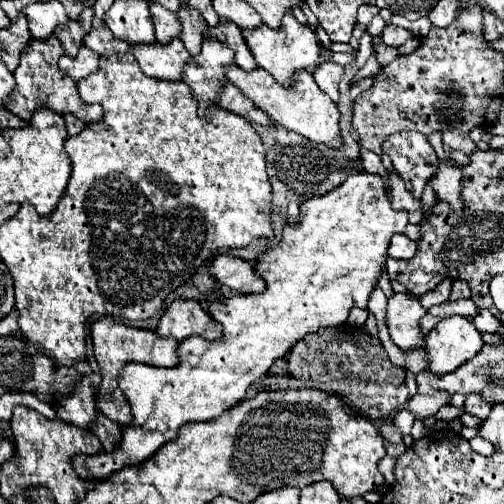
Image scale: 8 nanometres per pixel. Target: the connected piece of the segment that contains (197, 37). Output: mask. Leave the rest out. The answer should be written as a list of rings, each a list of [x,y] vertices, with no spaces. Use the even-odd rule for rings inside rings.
[[[187,8],[179,12],[179,22],[183,24],[183,34],[179,38],[185,44],[187,52],[195,56],[201,50],[201,44],[207,32],[207,22],[203,20],[203,16],[197,10],[187,10]]]

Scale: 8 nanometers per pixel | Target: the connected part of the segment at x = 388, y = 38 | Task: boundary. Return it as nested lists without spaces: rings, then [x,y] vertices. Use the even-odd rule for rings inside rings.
[[[389,24],[389,26],[383,28],[381,36],[383,36],[383,42],[385,42],[387,46],[401,46],[401,44],[407,42],[407,32],[409,32],[409,30],[405,30],[405,28],[399,28],[399,26]]]

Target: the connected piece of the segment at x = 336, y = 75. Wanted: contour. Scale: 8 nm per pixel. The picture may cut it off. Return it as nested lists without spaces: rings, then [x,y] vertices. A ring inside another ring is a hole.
[[[323,62],[313,70],[315,82],[319,84],[319,88],[331,98],[331,100],[339,100],[339,82],[345,74],[345,68],[335,64],[335,62]]]

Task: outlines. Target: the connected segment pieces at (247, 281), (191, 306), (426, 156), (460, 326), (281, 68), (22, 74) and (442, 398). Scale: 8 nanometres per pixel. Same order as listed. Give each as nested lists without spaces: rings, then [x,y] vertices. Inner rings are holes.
[[[221,254],[209,266],[209,272],[223,284],[243,292],[243,294],[259,294],[265,292],[265,280],[255,272],[255,266],[247,260]]]
[[[175,300],[161,316],[157,334],[163,338],[175,338],[179,342],[193,334],[215,340],[223,336],[223,328],[195,300]]]
[[[397,132],[383,142],[383,152],[403,176],[407,190],[419,198],[435,172],[435,150],[429,140],[419,132]]]
[[[451,316],[441,320],[429,334],[425,350],[429,354],[429,370],[437,374],[453,372],[483,348],[483,334],[475,328],[471,318]]]
[[[291,12],[285,14],[281,30],[271,30],[269,26],[263,24],[261,28],[257,28],[253,32],[243,32],[243,36],[245,36],[245,42],[251,48],[257,64],[261,68],[265,68],[285,88],[293,88],[297,70],[313,70],[319,64],[321,50],[323,50],[317,34],[309,26],[299,24]]]
[[[55,36],[51,40],[31,40],[31,44],[27,44],[27,50],[23,50],[23,58],[19,62],[19,68],[13,72],[17,86],[15,86],[15,92],[11,92],[11,96],[7,98],[5,108],[11,110],[21,120],[29,120],[33,116],[33,112],[39,108],[49,108],[59,114],[73,114],[85,124],[99,122],[103,118],[103,108],[99,104],[97,106],[85,104],[79,98],[77,88],[69,80],[69,76],[65,76],[57,68],[57,62],[63,54],[65,54],[63,46],[59,44],[59,40]],[[33,84],[37,84],[37,86],[33,86]]]
[[[449,392],[415,394],[415,396],[407,402],[407,408],[415,414],[415,418],[427,418],[427,416],[433,416],[441,406],[449,404],[449,398],[451,398]]]

